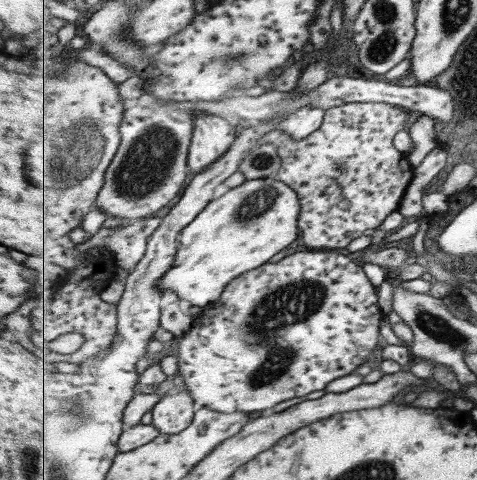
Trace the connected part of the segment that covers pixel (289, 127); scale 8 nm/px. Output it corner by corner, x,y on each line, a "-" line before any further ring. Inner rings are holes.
301,106
297,112
277,123
277,130
284,132
283,137
291,136
293,140
303,140
321,128
326,110
319,106

